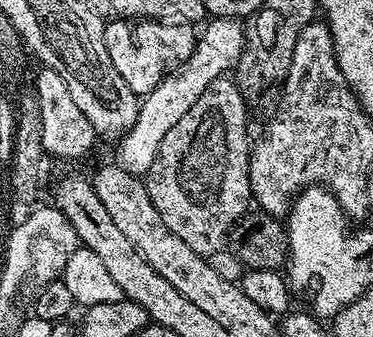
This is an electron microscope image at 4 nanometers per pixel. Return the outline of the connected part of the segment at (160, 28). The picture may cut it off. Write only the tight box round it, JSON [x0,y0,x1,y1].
[104,17,196,96]

